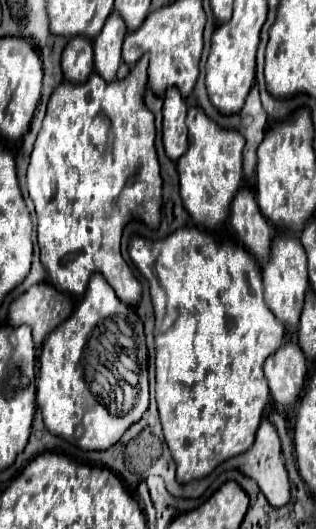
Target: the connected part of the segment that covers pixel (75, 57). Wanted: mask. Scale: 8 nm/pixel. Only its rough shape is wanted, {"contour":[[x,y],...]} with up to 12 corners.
{"contour":[[72,38],[62,52],[64,80],[84,84],[94,72],[92,42]]}

